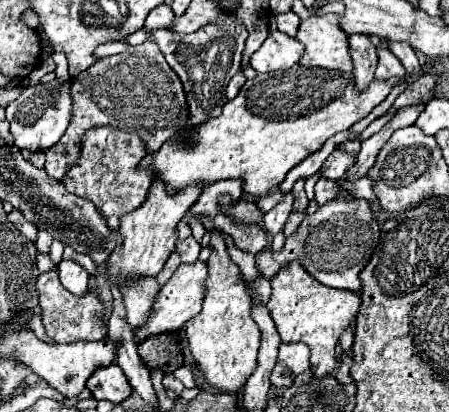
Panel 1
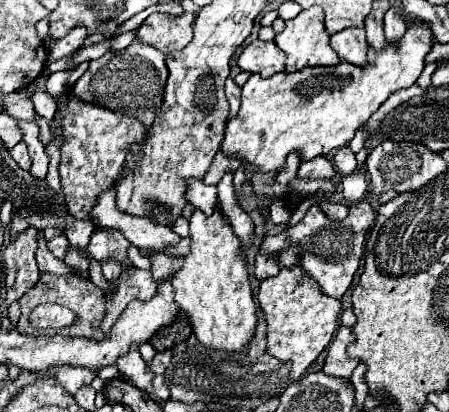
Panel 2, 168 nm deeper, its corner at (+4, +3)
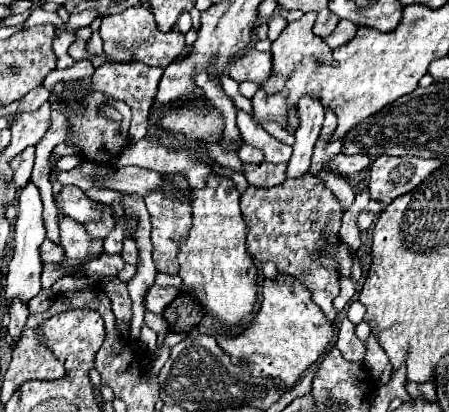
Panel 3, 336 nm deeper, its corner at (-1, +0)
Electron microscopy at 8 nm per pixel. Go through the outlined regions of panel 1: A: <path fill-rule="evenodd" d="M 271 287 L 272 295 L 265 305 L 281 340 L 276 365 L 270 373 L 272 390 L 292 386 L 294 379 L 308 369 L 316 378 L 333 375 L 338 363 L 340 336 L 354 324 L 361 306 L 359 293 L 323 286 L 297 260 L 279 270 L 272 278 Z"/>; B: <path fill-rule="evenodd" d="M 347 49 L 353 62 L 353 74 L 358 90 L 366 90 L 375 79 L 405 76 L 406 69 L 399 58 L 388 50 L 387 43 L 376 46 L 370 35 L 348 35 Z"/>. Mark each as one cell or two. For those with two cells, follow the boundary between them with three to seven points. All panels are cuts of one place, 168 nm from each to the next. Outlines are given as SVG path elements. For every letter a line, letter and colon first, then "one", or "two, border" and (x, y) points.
A: two, border (281, 343), (302, 342), (308, 349), (310, 368)
B: two, border (376, 46), (377, 63), (374, 71), (375, 78)

